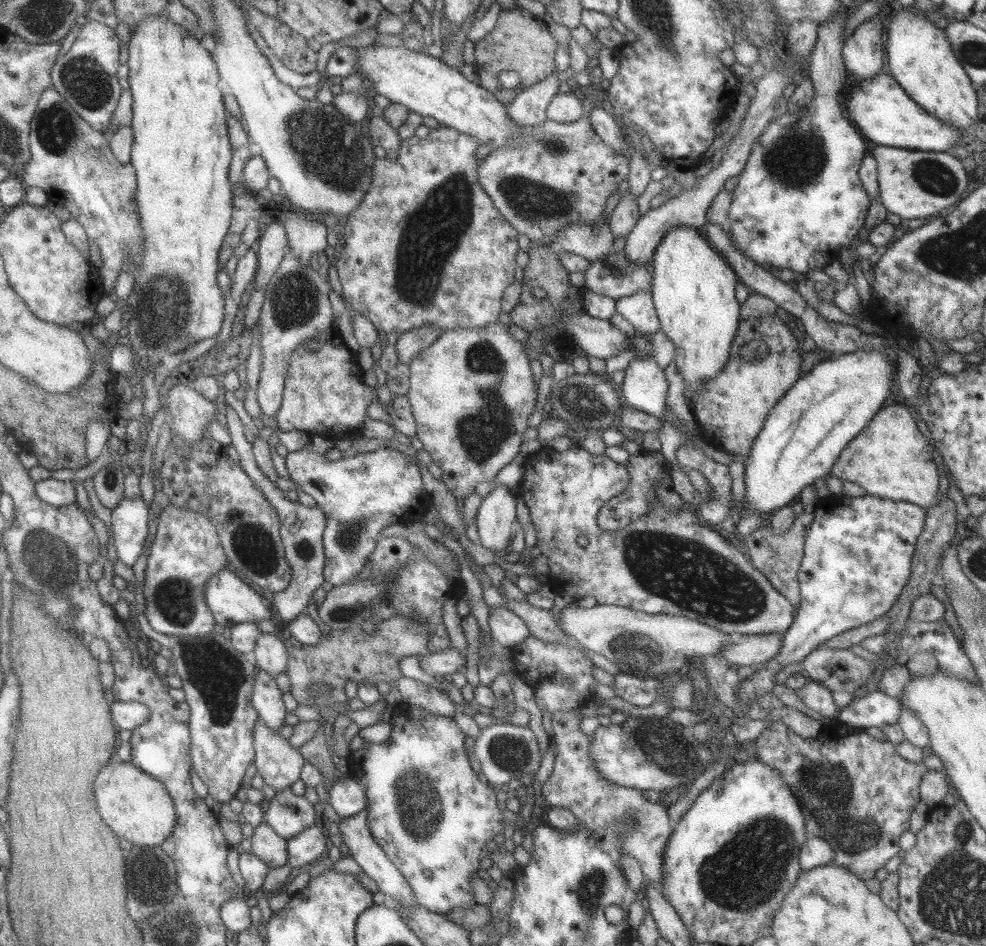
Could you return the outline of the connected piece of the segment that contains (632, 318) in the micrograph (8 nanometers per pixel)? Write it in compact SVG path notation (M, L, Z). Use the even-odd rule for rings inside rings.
M643 289L615 301L616 313L625 318L635 332L647 336L660 330L651 293L651 290Z

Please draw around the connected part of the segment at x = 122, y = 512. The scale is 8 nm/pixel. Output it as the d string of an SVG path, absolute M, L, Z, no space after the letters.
M123 497L110 510L111 557L131 569L141 553L149 525L147 506L141 497Z

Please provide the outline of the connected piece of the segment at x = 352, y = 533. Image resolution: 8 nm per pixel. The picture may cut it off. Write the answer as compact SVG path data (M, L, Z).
M309 435L308 445L288 451L285 468L295 488L309 494L315 500L316 507L324 514L322 547L325 556L323 579L335 586L352 583L357 578L365 562L376 547L381 530L391 524L410 524L423 518L430 502L430 494L421 486L421 477L417 465L409 456L401 455L388 446L372 452L356 453L339 460L329 460L326 451L336 445L327 435Z

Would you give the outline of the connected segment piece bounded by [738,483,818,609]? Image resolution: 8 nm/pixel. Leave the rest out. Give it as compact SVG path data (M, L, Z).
M813 483L803 487L798 494L797 501L802 504L802 512L795 520L790 529L783 534L774 534L769 524L765 524L761 528L754 530L742 539L738 539L738 543L747 555L752 566L765 576L765 579L771 584L779 595L783 596L795 609L800 602L799 584L797 572L799 572L799 564L803 560L805 529L813 518L814 504L818 501Z

